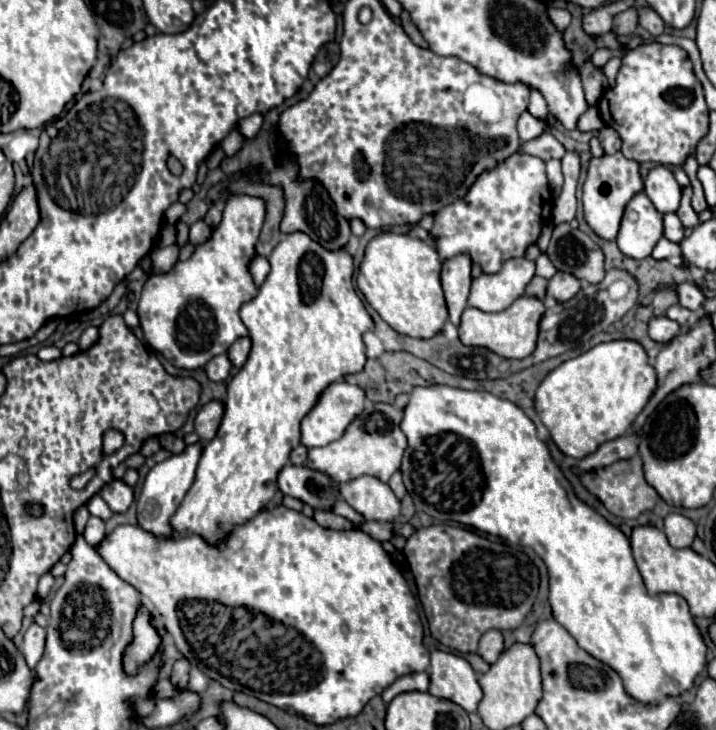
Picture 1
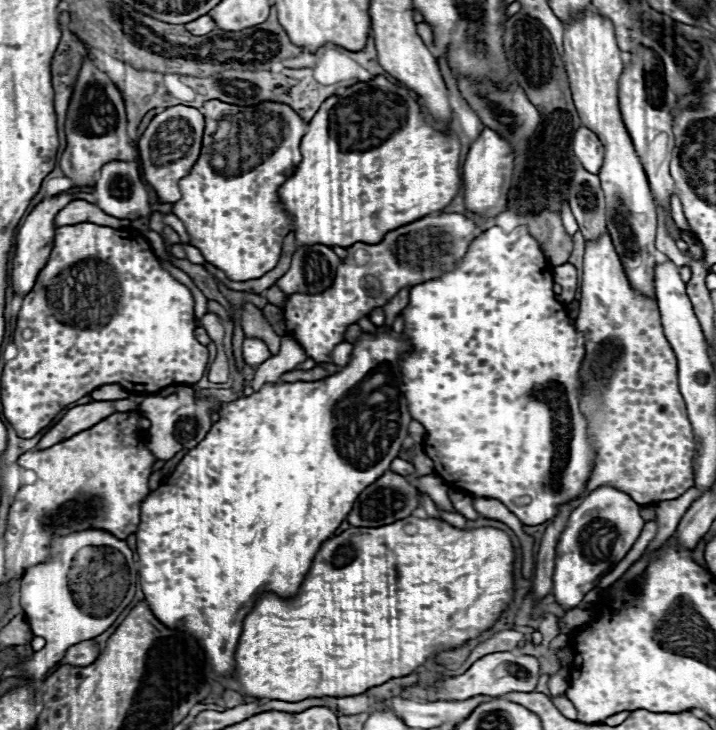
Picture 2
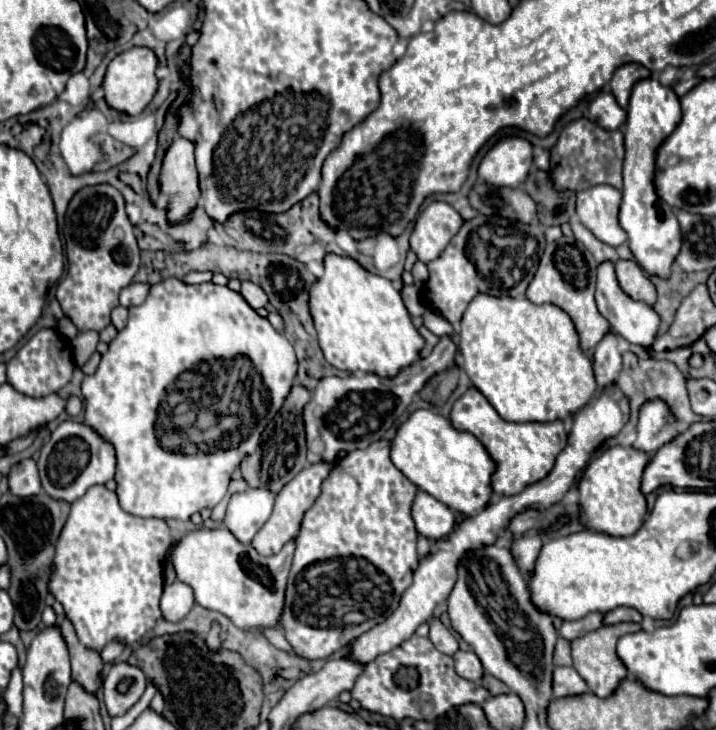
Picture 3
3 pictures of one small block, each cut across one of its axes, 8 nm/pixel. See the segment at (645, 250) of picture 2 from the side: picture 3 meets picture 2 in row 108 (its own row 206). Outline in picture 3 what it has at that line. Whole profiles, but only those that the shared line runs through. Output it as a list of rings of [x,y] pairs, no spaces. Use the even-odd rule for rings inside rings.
[[[592,186],[578,192],[576,212],[580,222],[604,244],[618,248],[626,242],[626,232],[618,224],[622,192],[614,186]]]

